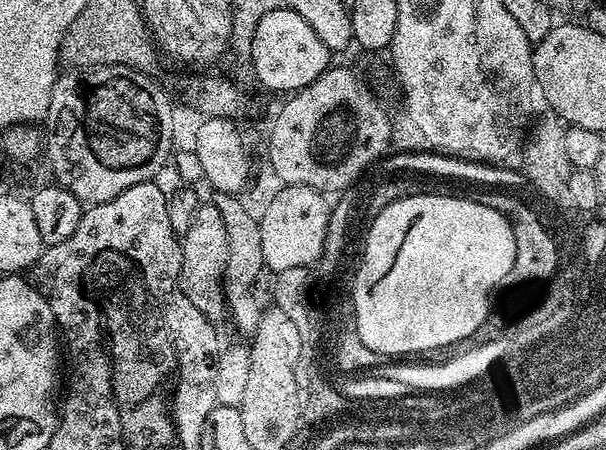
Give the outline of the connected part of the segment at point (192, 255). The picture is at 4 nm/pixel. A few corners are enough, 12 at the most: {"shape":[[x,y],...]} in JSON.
{"shape":[[199,203],[181,233],[182,293],[209,320],[227,315],[227,235]]}

